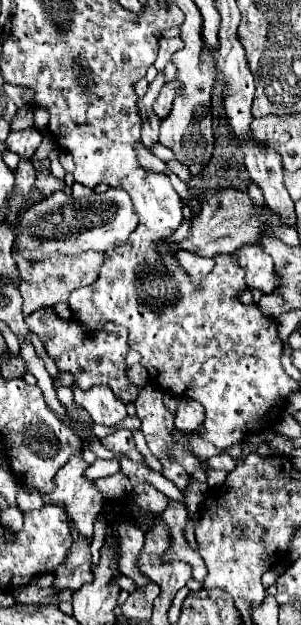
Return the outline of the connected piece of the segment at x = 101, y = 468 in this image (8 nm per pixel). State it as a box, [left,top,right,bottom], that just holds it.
[85,460,119,478]

